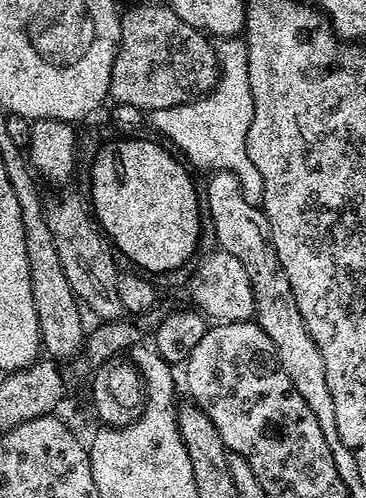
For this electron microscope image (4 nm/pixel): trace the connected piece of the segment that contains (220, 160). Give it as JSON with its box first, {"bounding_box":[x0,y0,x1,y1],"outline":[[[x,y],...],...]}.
{"bounding_box":[151,36,263,204],"outline":[[[225,36],[216,43],[215,49],[217,66],[221,69],[216,88],[193,102],[152,111],[151,126],[153,122],[154,128],[162,134],[162,139],[170,138],[178,146],[176,149],[190,163],[193,161],[195,165],[202,166],[205,172],[231,171],[239,180],[247,200],[257,204],[263,196],[263,176],[259,176],[259,168],[251,164],[251,156],[247,152],[247,134],[253,119],[251,76],[247,72],[247,48],[240,37]]]}

